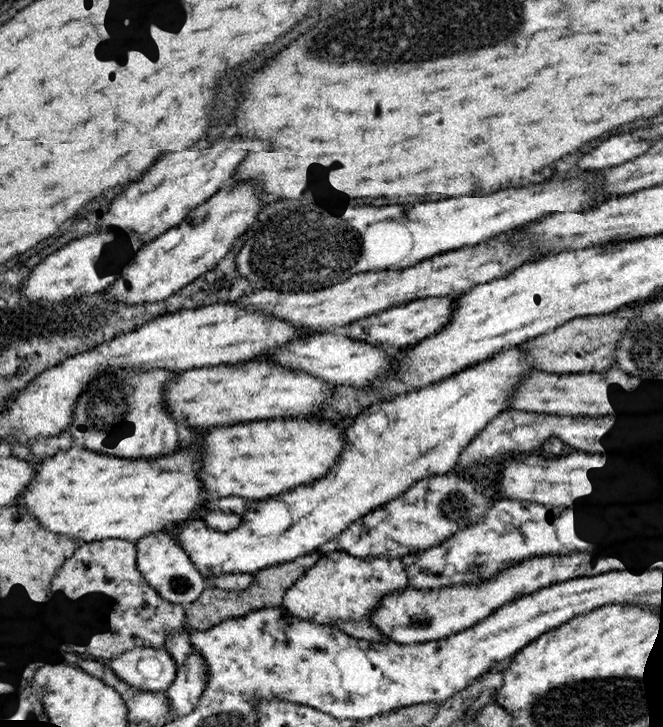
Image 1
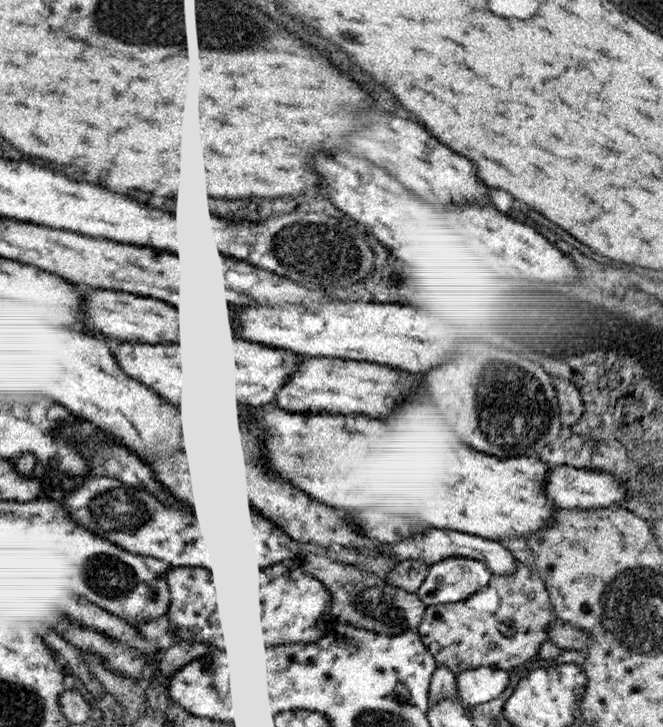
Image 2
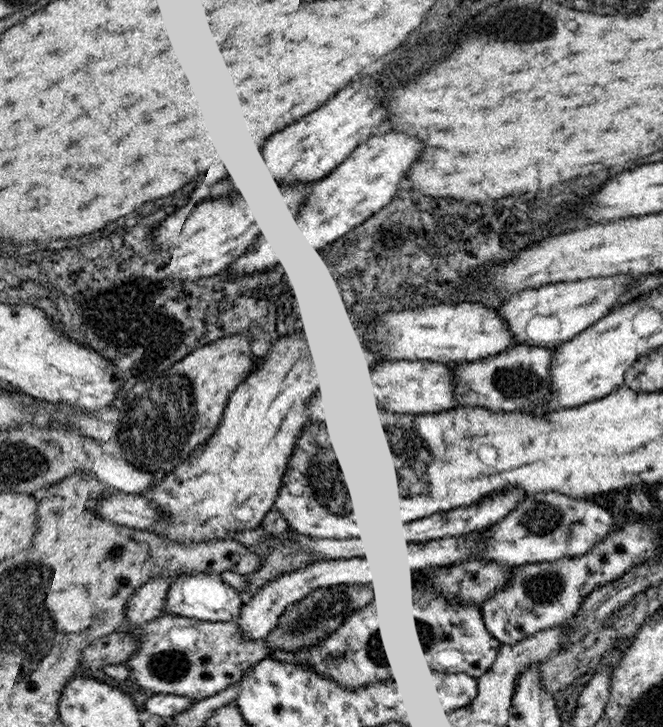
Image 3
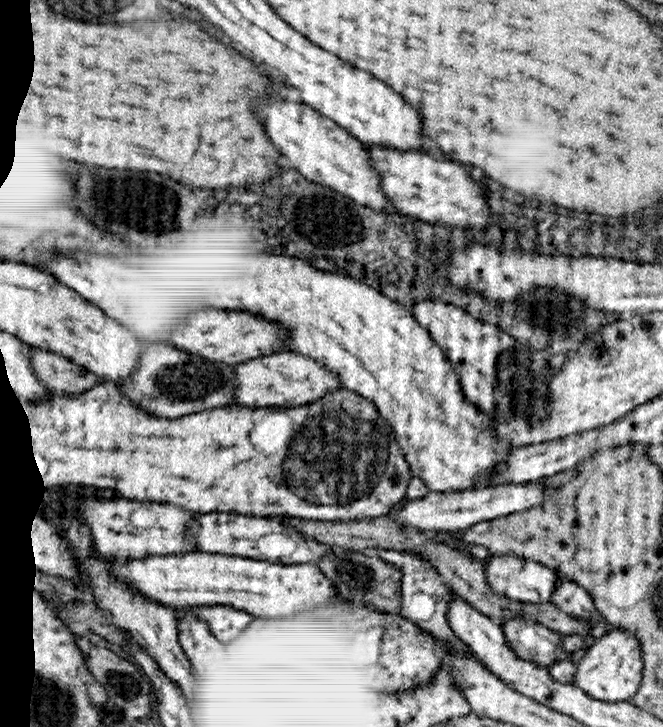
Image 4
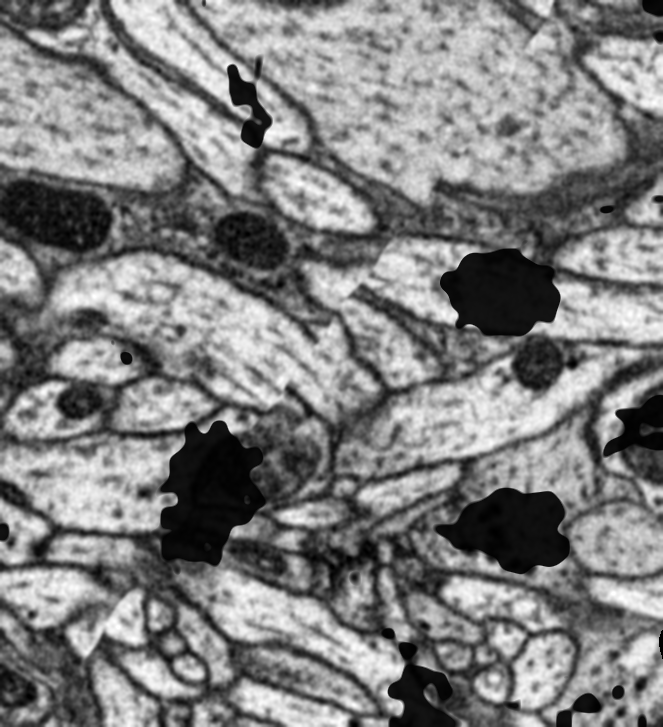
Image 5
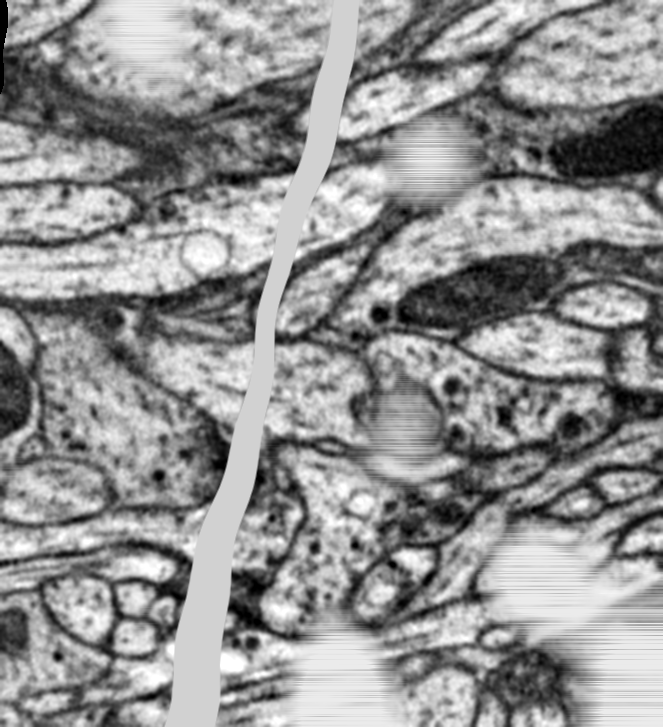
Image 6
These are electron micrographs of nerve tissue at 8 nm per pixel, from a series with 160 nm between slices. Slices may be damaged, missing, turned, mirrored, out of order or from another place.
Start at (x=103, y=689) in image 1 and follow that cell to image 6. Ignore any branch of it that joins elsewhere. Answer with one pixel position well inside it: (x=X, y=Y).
(x=84, y=606)

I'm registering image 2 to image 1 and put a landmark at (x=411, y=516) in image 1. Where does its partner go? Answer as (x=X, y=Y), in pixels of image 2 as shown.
(x=170, y=521)

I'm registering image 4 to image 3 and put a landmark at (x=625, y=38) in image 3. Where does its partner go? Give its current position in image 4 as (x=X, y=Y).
(x=85, y=39)

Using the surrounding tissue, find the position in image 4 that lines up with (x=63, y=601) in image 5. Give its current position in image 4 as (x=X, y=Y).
(x=159, y=587)

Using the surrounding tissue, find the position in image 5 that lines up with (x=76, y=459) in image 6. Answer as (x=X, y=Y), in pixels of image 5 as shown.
(x=574, y=503)

